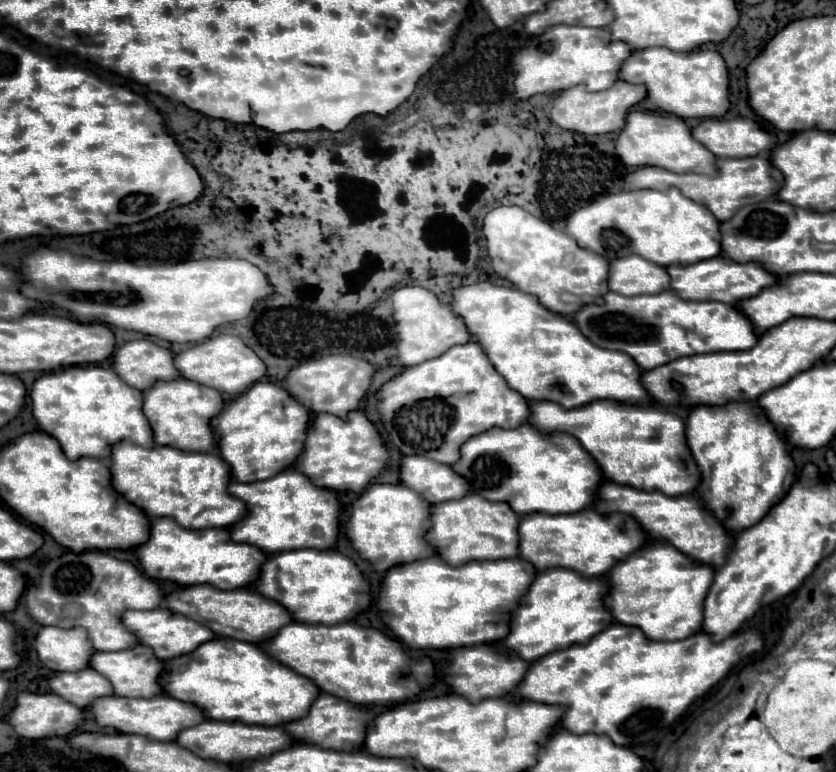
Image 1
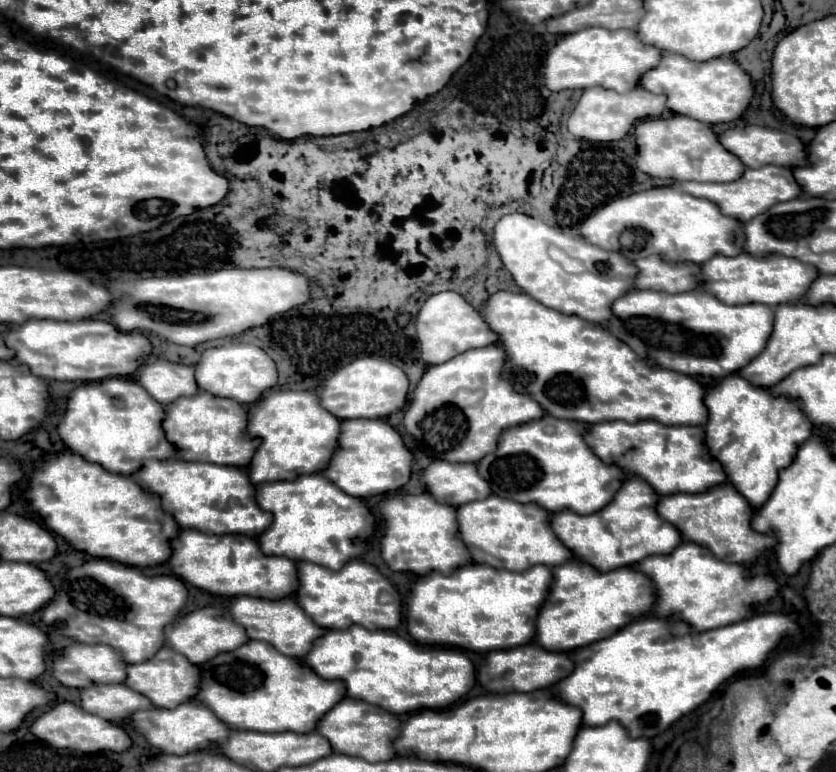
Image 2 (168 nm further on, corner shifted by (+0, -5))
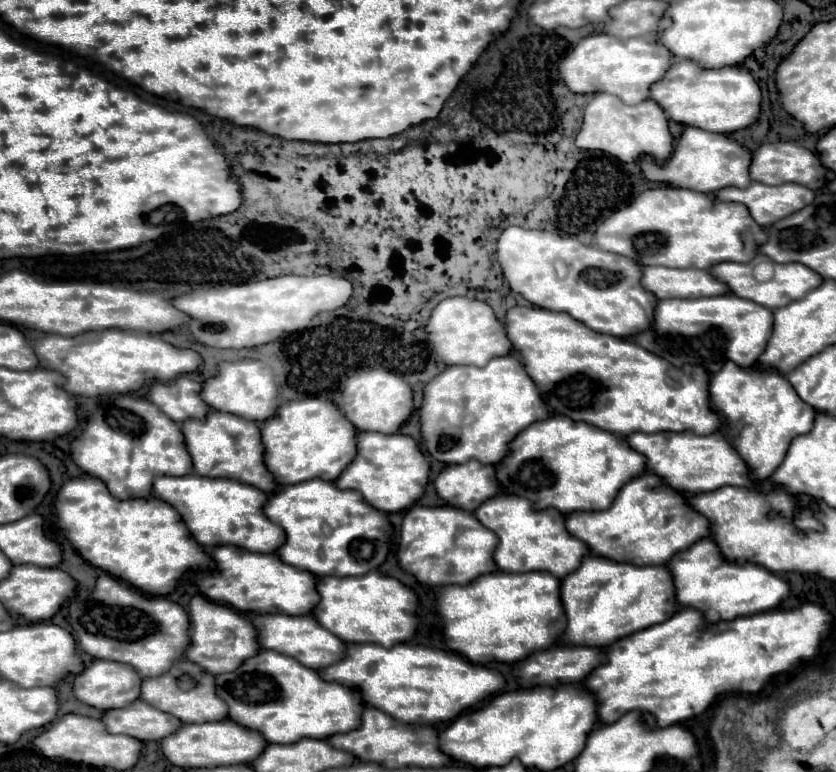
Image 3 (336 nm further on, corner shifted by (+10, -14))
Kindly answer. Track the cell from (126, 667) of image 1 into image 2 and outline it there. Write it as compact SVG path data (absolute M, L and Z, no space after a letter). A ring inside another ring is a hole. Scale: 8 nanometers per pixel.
M162 647L152 659L146 663L134 663L126 665L126 685L134 689L136 693L148 697L156 707L174 709L180 703L188 703L198 693L198 681L200 681L200 669L198 665L192 665L186 657L172 651L170 647Z

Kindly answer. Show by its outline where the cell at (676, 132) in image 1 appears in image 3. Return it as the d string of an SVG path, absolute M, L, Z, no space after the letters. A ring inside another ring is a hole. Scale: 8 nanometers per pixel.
M686 126L680 140L676 142L674 154L658 166L658 162L650 156L644 156L642 168L646 178L668 182L676 188L692 188L698 192L718 192L726 186L746 188L752 180L748 176L748 164L752 164L752 152L732 140L728 134L712 134L702 128Z

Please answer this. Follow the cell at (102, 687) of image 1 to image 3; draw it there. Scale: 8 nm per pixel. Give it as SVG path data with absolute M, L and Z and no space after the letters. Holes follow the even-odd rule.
M136 700L128 708L106 710L104 724L112 734L126 734L146 742L160 742L164 740L164 736L176 732L176 728L180 728L180 724L184 722L172 714L166 714L146 704L144 700Z

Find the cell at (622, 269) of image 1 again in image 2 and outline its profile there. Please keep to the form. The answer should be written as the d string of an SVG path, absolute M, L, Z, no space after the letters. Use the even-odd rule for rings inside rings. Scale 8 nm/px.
M646 257L636 259L634 265L638 267L638 275L634 279L634 289L656 289L656 291L692 291L698 287L700 265L696 263L678 263L670 265L660 257Z

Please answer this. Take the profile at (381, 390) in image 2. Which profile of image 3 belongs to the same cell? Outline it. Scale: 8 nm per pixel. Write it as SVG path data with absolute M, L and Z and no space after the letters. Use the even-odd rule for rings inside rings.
M360 370L350 376L342 388L340 410L360 432L380 432L396 434L414 410L414 398L410 384L388 370Z

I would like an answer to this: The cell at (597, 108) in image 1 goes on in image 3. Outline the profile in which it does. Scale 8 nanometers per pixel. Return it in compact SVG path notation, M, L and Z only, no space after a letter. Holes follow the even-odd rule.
M596 94L594 100L584 110L582 130L576 136L576 146L582 150L600 150L612 154L620 162L636 162L640 156L652 156L662 162L672 152L674 136L668 128L668 118L660 104L654 100L644 100L640 104L628 106L618 96Z

